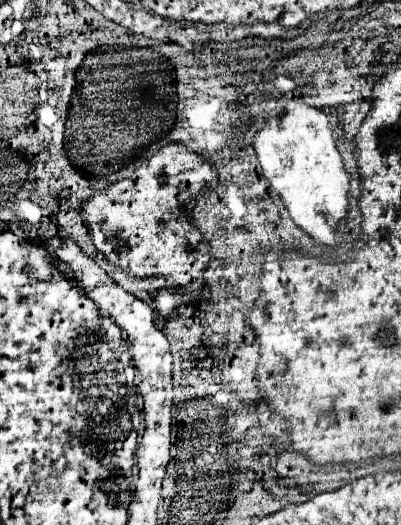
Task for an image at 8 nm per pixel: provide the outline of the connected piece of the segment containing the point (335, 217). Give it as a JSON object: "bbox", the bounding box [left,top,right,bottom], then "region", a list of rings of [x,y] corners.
{"bbox":[252,97,348,247],"region":[[[302,97],[284,99],[284,113],[268,119],[254,133],[252,147],[264,177],[284,201],[294,223],[314,237],[316,243],[336,247],[340,243],[338,225],[348,209],[348,173],[344,171],[324,111],[304,103]]]}

